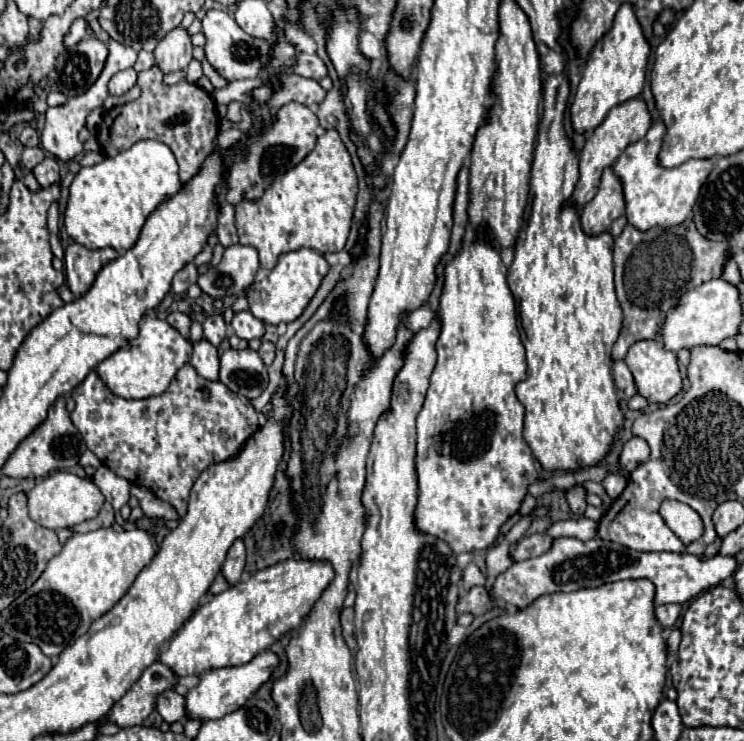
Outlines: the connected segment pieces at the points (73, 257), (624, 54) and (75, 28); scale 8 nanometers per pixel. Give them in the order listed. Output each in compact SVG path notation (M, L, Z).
M72 243L66 249L64 265L66 265L66 283L74 297L82 297L94 283L96 275L100 269L114 261L118 253L114 249L100 249L100 251L90 251L80 243Z
M624 3L616 13L614 27L594 45L586 61L586 67L582 71L580 85L570 105L570 121L576 133L594 131L606 119L612 107L640 97L646 81L648 55L650 55L650 45L642 35L640 23L636 21L632 7Z
M76 19L70 27L70 31L64 35L64 45L66 47L72 47L76 45L78 41L82 41L86 37L86 21L84 19Z

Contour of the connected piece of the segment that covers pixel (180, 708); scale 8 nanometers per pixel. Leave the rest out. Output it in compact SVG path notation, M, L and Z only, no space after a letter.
M168 689L156 697L156 709L166 723L174 723L174 721L180 721L186 717L184 715L184 697L172 689Z

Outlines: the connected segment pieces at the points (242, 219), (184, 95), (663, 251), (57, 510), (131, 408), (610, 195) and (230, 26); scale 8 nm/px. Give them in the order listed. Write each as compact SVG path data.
M336 129L318 137L314 151L294 169L278 175L260 199L242 199L236 209L236 229L242 245L256 247L260 269L274 269L278 255L294 249L314 249L320 253L342 251L352 227L358 178L352 159Z
M156 65L138 75L138 85L142 87L142 95L136 101L118 105L104 113L104 119L98 125L98 143L102 153L116 155L132 147L136 141L156 139L168 145L176 155L180 165L180 181L186 185L194 175L198 175L208 155L216 149L216 137L220 131L216 103L200 85L186 79L176 85L166 85L164 73Z
M692 219L672 229L654 227L646 233L636 231L626 225L622 235L614 241L614 267L616 267L616 295L624 311L624 323L618 341L612 347L612 359L624 359L626 351L644 339L658 339L660 325L666 311L676 303L676 299L722 275L724 261L728 253L728 241L710 241L702 237Z
M56 471L52 475L44 477L26 493L26 497L28 497L30 517L48 529L74 527L76 523L92 519L98 515L98 511L104 503L104 495L100 493L100 489L92 481L80 479L80 477L66 473L66 471Z
M186 363L176 373L170 387L156 397L140 401L120 399L108 391L108 387L98 379L96 371L88 373L88 377L72 391L72 397L76 401L76 409L70 413L70 417L74 427L82 433L86 447L106 467L116 471L116 475L128 479L130 483L150 489L158 499L170 503L180 519L186 515L190 489L194 481L200 477L200 473L214 463L234 459L244 449L244 443L248 443L248 439L260 429L258 413L248 399L244 399L238 393L232 393L220 381L200 377L190 363Z
M604 169L598 193L590 203L586 203L580 211L582 231L586 235L600 235L604 233L612 221L616 221L624 213L624 197L622 185L612 173L612 169Z
M210 9L202 19L202 33L206 37L206 59L208 63L228 81L236 79L254 79L262 75L272 59L272 43L264 39L256 39L240 29L232 15L222 9Z

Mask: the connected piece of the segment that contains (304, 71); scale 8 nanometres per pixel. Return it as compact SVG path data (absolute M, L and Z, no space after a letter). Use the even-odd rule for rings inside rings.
M298 53L296 63L294 63L294 73L302 75L302 77L310 77L320 81L322 77L326 77L326 65L318 55L308 55L308 53Z

